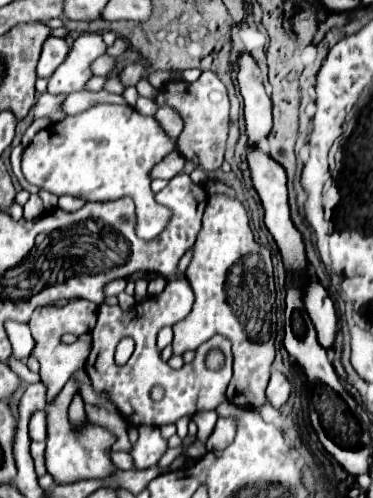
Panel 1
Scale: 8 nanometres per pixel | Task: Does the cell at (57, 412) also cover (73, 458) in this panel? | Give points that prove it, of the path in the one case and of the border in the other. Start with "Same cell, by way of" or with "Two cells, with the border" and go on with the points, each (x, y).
Same cell, by way of (66, 436)

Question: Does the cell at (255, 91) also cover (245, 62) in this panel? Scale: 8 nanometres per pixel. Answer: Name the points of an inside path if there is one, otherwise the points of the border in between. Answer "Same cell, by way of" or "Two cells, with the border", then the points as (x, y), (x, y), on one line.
Same cell, by way of (246, 77)

